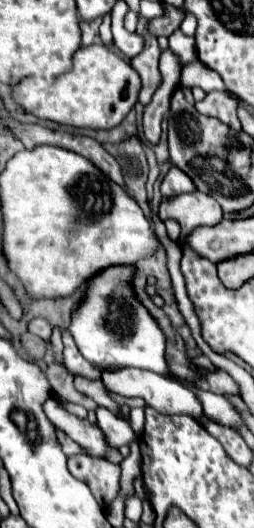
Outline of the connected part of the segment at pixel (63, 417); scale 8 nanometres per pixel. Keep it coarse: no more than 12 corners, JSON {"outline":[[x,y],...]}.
{"outline":[[49,398],[47,418],[87,450],[89,456],[121,464],[119,450],[105,444],[99,426],[89,424]]}

